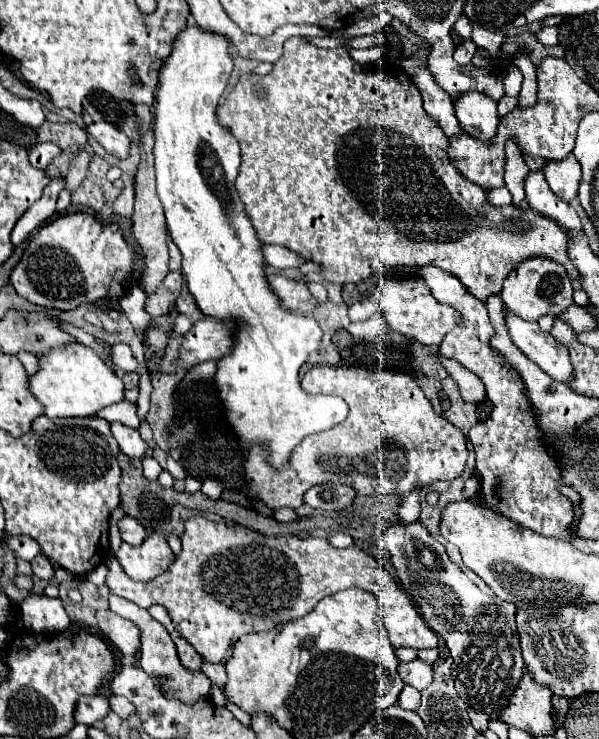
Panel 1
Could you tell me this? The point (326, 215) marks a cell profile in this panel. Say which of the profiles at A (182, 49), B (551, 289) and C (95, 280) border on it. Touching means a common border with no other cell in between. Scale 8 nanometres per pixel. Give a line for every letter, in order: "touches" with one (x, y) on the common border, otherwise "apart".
A: touches (237, 175)
B: touches (535, 257)
C: apart

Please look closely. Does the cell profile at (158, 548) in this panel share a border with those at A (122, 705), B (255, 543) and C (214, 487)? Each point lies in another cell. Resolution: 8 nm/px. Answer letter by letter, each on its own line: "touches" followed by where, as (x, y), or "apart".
A: apart
B: touches (141, 580)
C: apart

